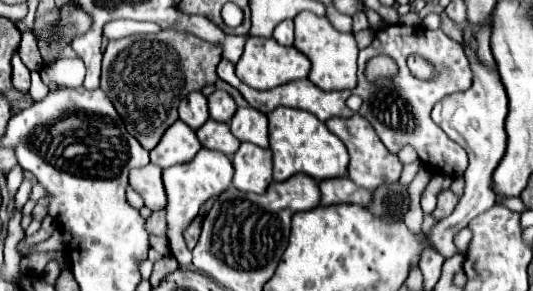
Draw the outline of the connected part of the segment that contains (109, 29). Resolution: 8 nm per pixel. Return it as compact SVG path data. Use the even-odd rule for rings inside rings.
M115 19L109 21L103 27L103 35L107 39L121 39L127 35L139 35L139 33L157 33L161 31L161 27L157 23L139 23L139 21L131 21L131 19Z

